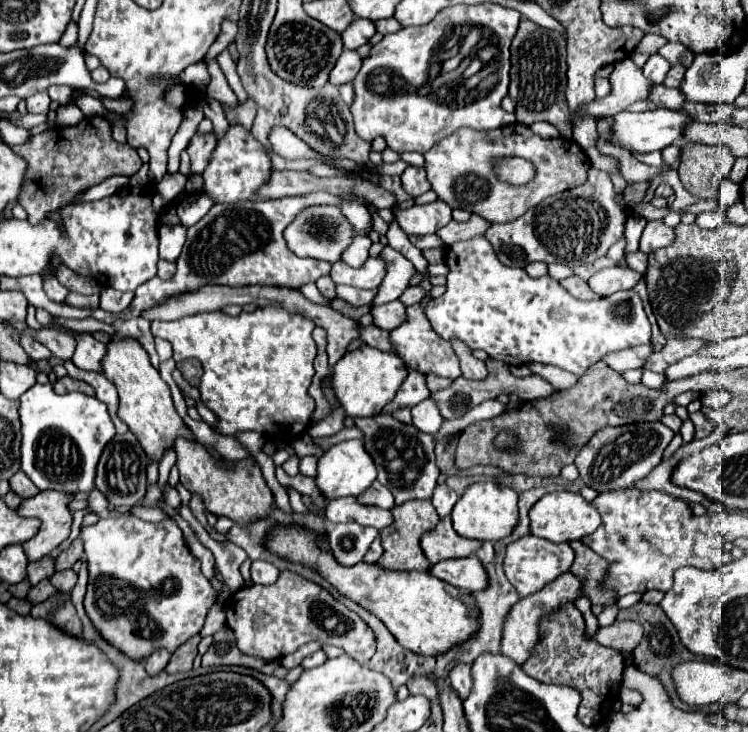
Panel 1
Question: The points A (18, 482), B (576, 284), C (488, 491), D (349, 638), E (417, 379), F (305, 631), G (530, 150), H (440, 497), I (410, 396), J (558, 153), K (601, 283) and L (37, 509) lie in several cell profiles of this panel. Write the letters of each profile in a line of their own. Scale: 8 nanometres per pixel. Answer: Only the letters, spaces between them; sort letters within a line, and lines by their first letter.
A
B
C
D F
E I
G J
H
K
L

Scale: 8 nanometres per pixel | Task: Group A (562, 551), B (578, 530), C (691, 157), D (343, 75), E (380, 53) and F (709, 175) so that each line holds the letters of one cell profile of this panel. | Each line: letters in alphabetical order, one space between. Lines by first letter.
A
B
C F
D
E

